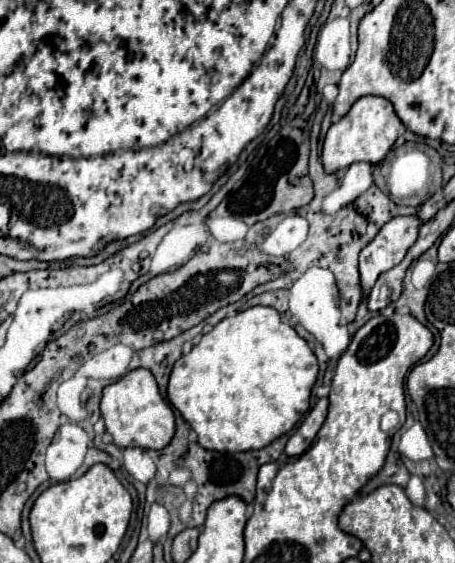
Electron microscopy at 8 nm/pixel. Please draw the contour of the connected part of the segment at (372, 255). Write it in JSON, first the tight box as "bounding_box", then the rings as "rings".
{"bounding_box":[359,214,423,296],"rings":[[[417,214],[393,218],[361,250],[359,272],[361,272],[361,284],[365,296],[375,284],[375,280],[379,278],[379,274],[391,270],[405,258],[407,250],[417,242],[421,224],[423,222],[419,222]]]}

